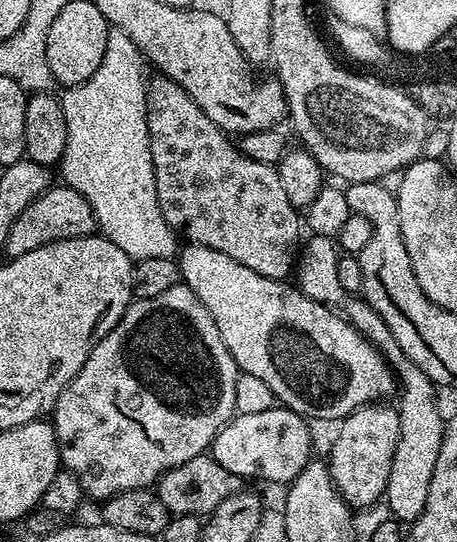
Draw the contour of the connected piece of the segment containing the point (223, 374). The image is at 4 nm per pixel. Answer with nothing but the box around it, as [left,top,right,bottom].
[52,283,240,499]

